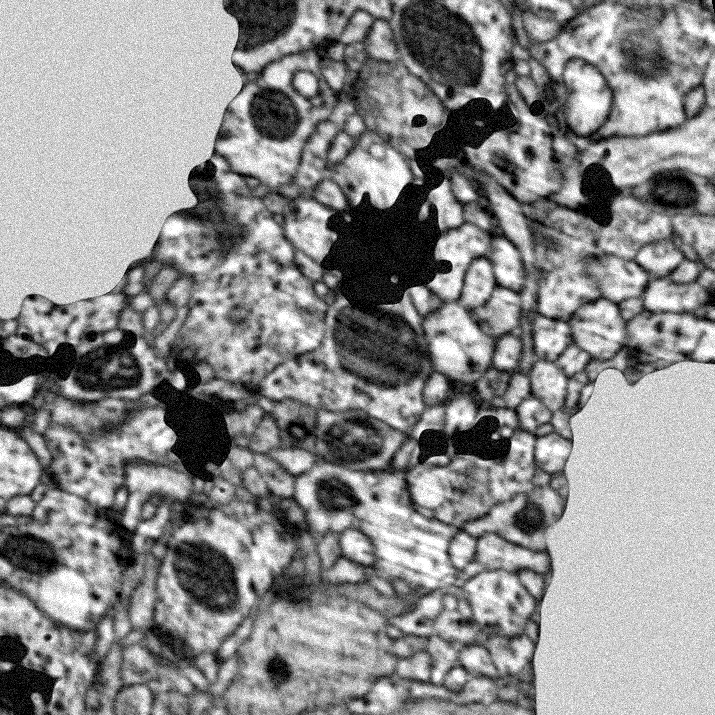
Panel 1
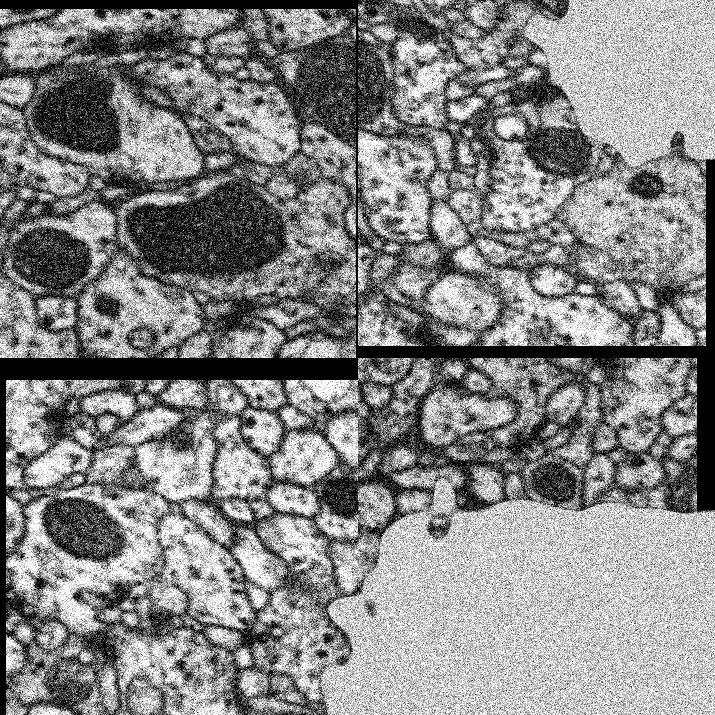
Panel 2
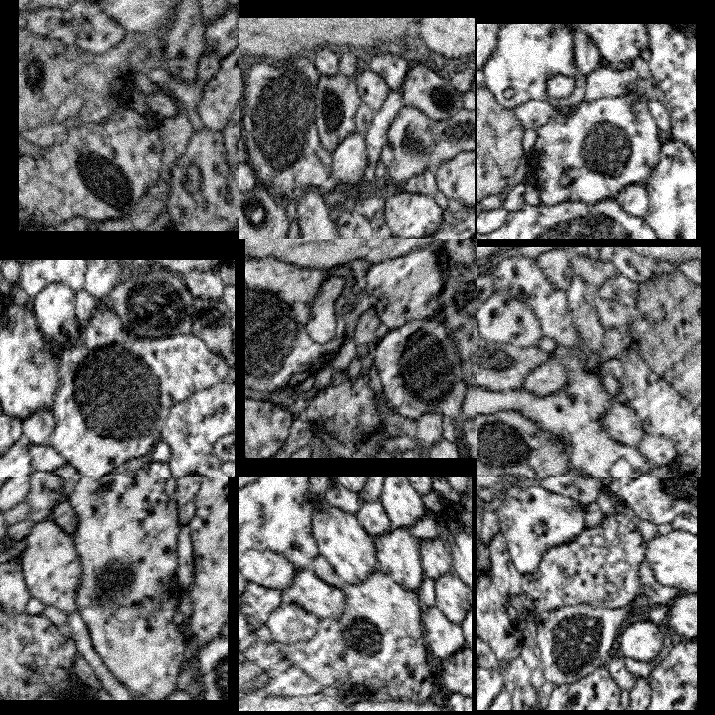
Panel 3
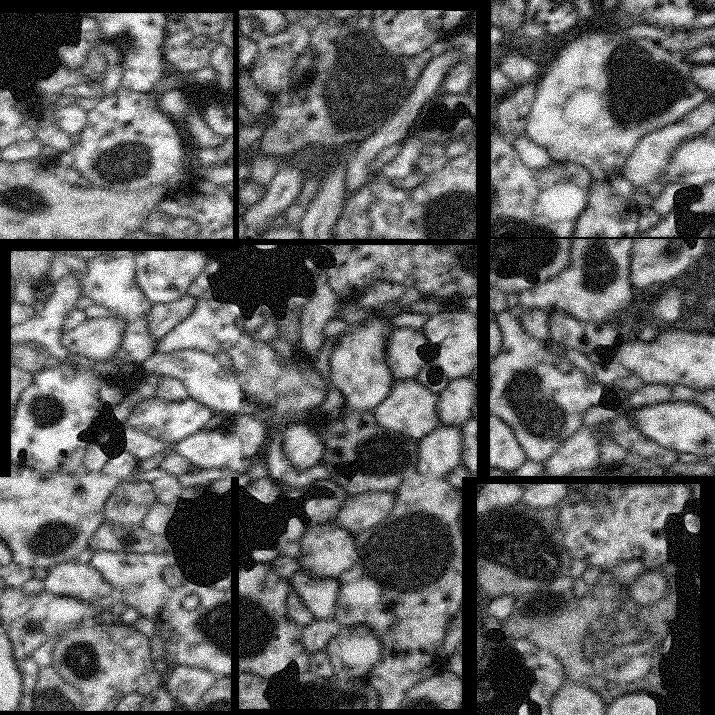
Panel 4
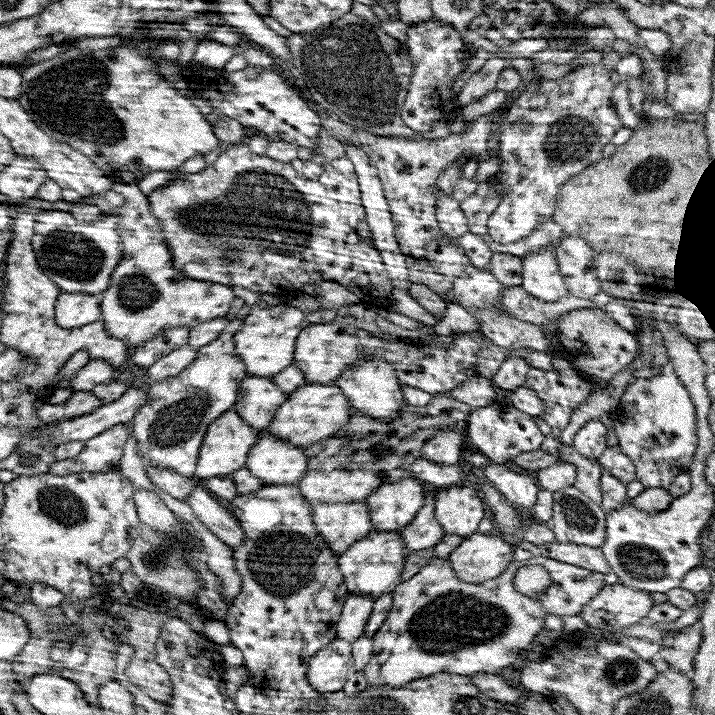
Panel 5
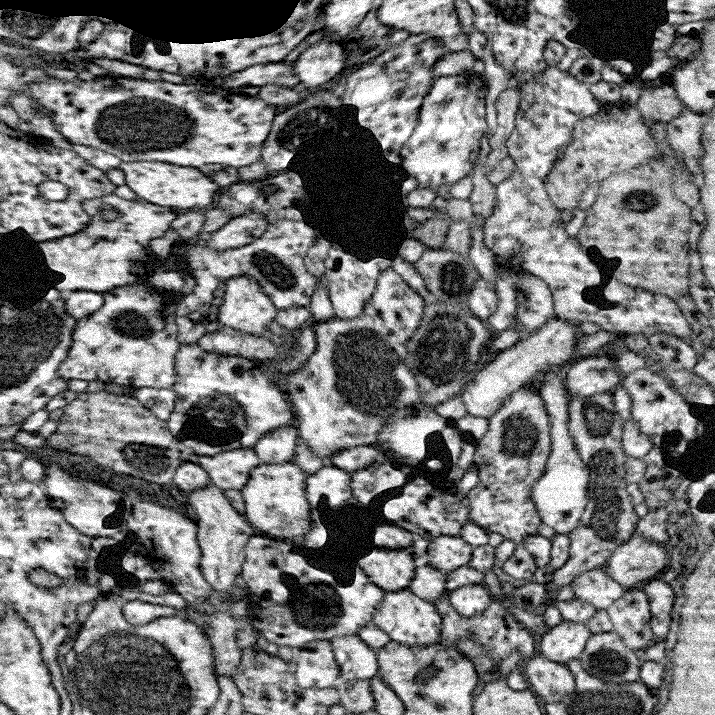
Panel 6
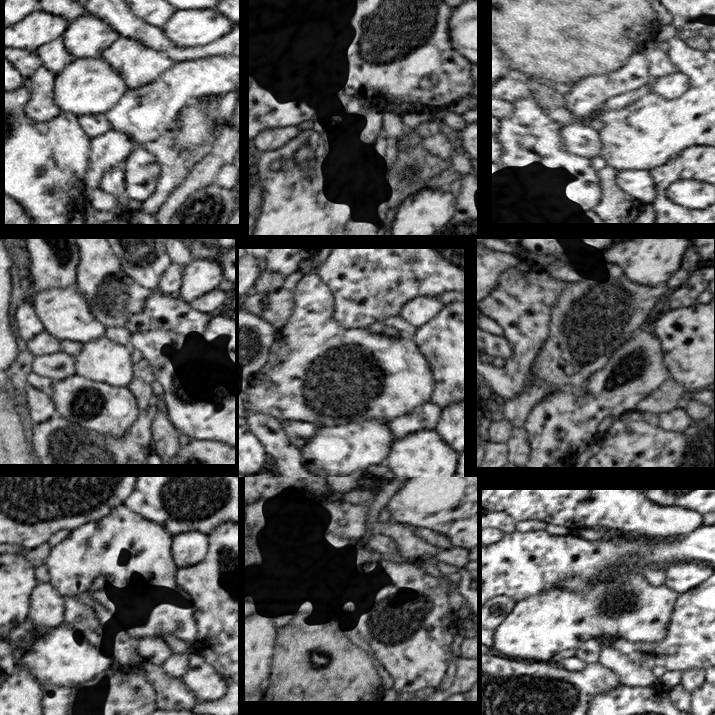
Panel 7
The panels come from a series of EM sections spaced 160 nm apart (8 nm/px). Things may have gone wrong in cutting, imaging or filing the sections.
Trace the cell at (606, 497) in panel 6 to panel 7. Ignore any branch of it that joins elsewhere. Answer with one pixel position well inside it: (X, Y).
(619, 209)

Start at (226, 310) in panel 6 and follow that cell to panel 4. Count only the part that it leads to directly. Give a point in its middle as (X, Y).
(458, 343)

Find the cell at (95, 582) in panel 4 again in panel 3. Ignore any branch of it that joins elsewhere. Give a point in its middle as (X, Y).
(350, 161)

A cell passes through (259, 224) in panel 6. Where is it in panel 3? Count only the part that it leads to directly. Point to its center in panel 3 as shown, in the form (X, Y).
(13, 492)

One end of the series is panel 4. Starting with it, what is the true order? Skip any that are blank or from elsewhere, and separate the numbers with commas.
4, 5, 2, 7, 1, 3, 6

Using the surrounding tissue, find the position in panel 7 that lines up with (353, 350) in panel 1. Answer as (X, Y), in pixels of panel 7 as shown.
(337, 356)

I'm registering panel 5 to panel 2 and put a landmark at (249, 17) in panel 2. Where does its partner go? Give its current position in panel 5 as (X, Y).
(251, 0)

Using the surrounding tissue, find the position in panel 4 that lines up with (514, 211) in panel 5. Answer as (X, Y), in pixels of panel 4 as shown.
(182, 225)

